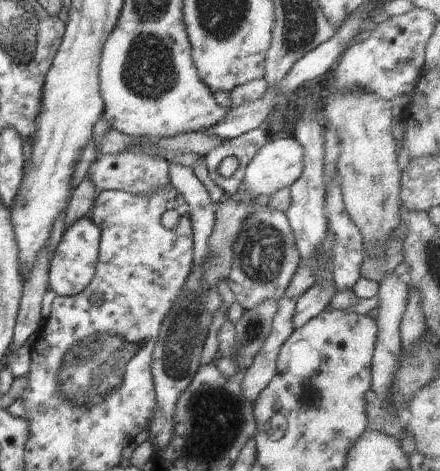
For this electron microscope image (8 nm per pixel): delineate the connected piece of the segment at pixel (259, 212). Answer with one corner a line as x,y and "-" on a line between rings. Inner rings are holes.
258,207
244,220
238,240
232,248
232,267
228,272
227,282
236,297
235,301
245,311
249,311
264,299
282,297
292,276
296,274
300,260
288,216
280,210

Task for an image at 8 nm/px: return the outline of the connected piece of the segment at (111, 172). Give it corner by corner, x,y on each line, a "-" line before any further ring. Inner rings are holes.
132,150
98,156
92,162
88,174
98,192
115,189
132,195
146,194
158,192
160,188
168,188
170,184
169,162
164,157
150,156

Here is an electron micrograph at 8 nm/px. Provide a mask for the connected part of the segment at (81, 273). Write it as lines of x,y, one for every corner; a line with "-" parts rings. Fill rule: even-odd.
89,217
80,218
80,220
74,220
60,244
56,246
56,252
50,260
49,266
49,289
54,291
58,296
64,296
66,298
76,296
80,292
84,292
88,288
88,284
91,284
94,274
96,274
96,262
98,262
98,256
100,252
100,228
89,220

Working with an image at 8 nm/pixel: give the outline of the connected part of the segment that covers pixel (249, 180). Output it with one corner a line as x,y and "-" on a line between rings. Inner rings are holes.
291,133
270,138
269,142
264,144
260,151
251,158
244,170
241,184
244,184
244,190
248,190
250,194
256,194
256,196
272,195
278,190
292,187
292,184
296,183
296,180
302,175
303,163
304,150

